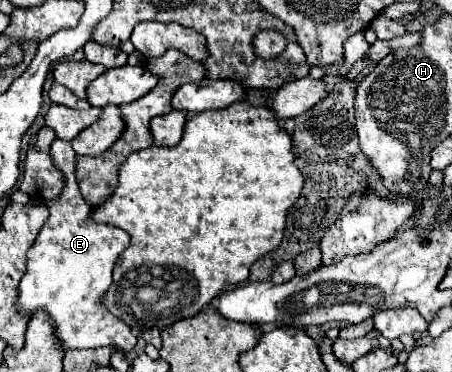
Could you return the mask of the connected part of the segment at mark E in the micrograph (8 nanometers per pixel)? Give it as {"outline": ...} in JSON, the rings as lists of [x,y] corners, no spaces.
{"outline":[[[55,139],[51,145],[51,155],[55,165],[65,175],[65,187],[59,201],[47,203],[49,219],[27,251],[27,271],[19,283],[17,307],[25,315],[33,315],[39,309],[49,311],[65,351],[103,345],[131,351],[137,343],[131,327],[103,307],[103,295],[111,285],[115,261],[123,249],[129,247],[129,235],[119,227],[95,223],[91,219],[93,205],[87,203],[79,193],[75,177],[77,153],[73,151],[71,143]]]}

